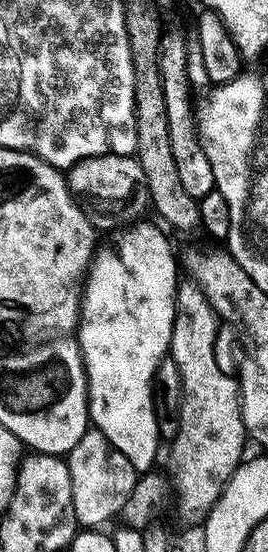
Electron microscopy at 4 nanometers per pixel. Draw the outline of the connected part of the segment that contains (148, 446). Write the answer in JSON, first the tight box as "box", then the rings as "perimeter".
{"box":[79,221,177,472],"perimeter":[[[146,221],[125,229],[117,251],[102,250],[94,258],[83,287],[79,342],[89,378],[89,418],[92,426],[111,441],[138,472],[148,472],[157,459],[163,436],[159,407],[155,402],[155,380],[170,354],[173,322],[177,316],[177,259],[169,239]]]}

